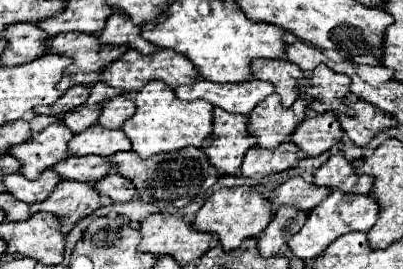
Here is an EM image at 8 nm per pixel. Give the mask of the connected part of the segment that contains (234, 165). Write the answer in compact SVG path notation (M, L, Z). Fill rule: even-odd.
M213 109L213 137L205 141L203 151L219 173L235 175L241 167L245 151L255 145L255 139L245 131L247 117L231 115L223 109Z

